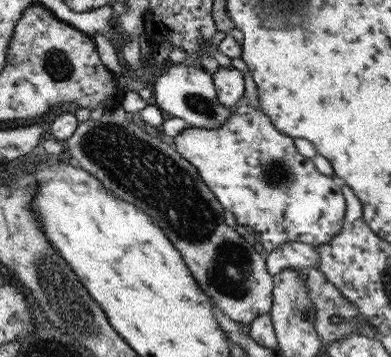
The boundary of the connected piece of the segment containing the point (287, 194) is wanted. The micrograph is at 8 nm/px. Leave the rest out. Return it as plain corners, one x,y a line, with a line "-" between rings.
240,104
227,120
227,125
219,128
193,126
173,138
178,152
194,164
207,187
218,196
219,203
233,213
238,227
242,230
251,227
259,234
257,242
265,253
272,252
273,248
287,241
316,247
338,239
346,217
346,198
341,193
341,185
337,185
333,177
319,173
309,157
299,155
293,149
291,136
281,131
259,108

